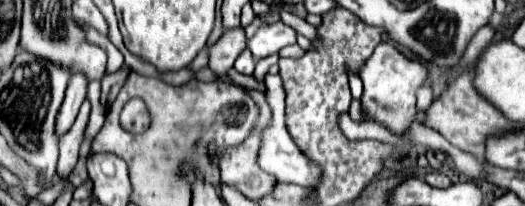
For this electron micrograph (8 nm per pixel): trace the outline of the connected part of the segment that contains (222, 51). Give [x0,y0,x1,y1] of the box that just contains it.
[208,27,246,81]

